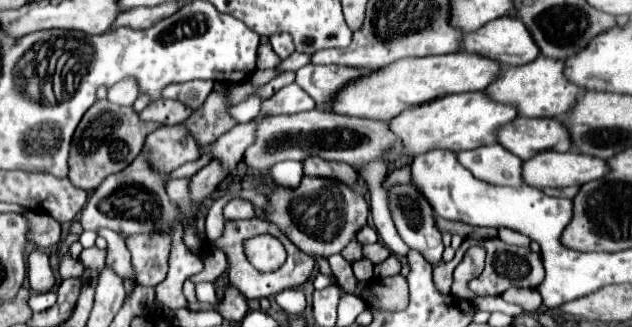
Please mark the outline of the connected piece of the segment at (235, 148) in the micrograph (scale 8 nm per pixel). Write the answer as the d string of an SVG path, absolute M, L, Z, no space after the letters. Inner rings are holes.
M247 122L247 124L237 124L229 132L225 132L215 144L201 148L201 154L211 152L213 158L219 158L223 162L223 168L231 172L237 162L243 158L245 150L255 144L257 138L257 122Z

